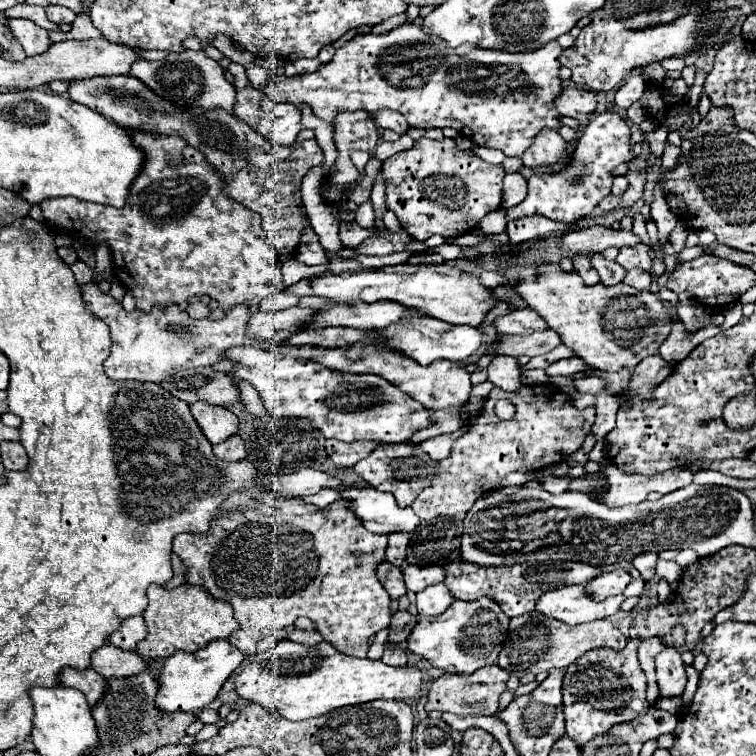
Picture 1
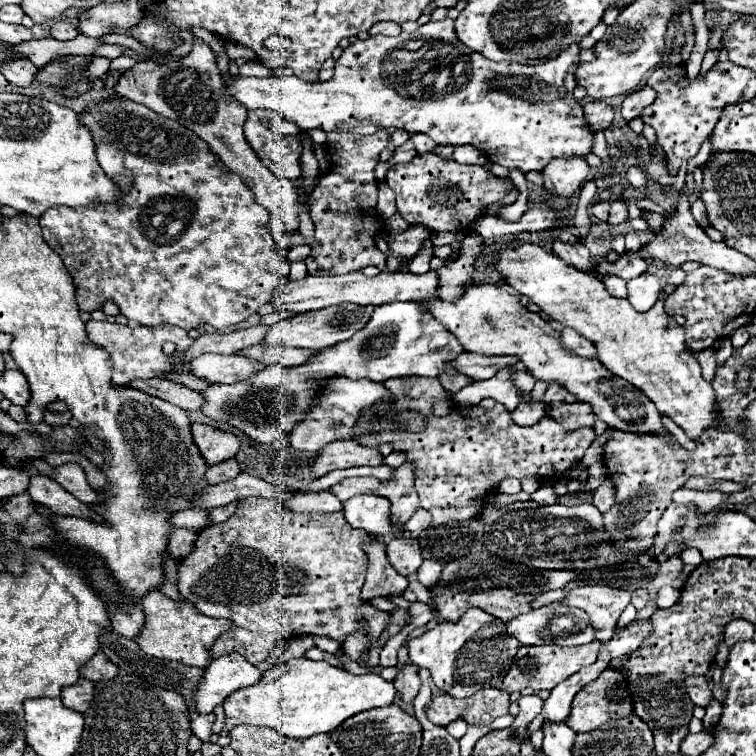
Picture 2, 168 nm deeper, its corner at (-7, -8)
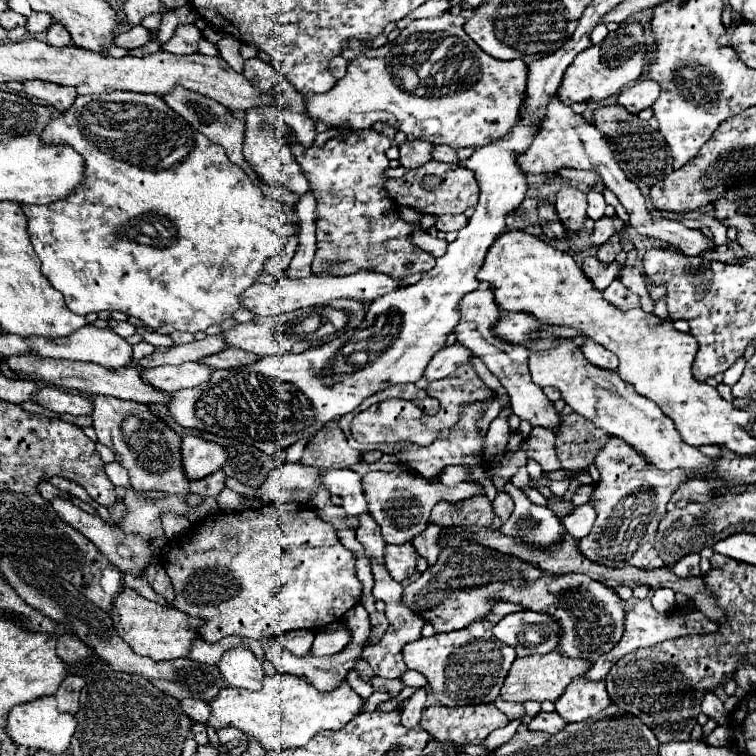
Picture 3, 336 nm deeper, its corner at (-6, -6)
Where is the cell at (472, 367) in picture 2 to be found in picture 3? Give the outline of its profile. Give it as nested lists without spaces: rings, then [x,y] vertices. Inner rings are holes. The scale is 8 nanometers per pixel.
[[[453,344],[453,346],[447,346],[443,348],[439,354],[433,356],[433,360],[429,362],[427,370],[425,370],[425,378],[429,382],[433,380],[439,380],[439,378],[447,378],[451,376],[459,366],[471,362],[473,356],[471,356],[471,350],[461,346],[461,344]]]

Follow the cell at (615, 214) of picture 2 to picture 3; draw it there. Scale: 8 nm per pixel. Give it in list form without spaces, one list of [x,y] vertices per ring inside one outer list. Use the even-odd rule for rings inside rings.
[[[603,216],[595,222],[593,230],[593,244],[605,244],[613,234],[623,228],[623,220],[619,216]]]

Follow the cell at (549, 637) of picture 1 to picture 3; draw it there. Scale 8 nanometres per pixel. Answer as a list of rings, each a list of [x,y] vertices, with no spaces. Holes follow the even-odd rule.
[[[553,650],[549,654],[533,654],[533,656],[517,658],[505,678],[505,684],[501,688],[501,698],[509,700],[509,702],[525,702],[525,700],[555,702],[565,692],[565,688],[571,684],[571,680],[585,674],[589,668],[591,668],[589,660],[569,658],[561,650]]]

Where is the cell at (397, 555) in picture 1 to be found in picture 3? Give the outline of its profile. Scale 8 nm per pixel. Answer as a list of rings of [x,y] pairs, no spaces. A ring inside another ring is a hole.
[[[405,542],[399,546],[397,544],[385,546],[385,566],[387,566],[391,578],[397,582],[403,582],[415,574],[417,558],[419,558],[419,554],[411,542]]]

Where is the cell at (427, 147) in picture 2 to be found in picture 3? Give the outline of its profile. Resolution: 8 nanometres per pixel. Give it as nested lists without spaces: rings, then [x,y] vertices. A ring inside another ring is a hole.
[[[433,146],[433,158],[443,160],[443,162],[457,162],[455,150],[451,150],[447,146]]]

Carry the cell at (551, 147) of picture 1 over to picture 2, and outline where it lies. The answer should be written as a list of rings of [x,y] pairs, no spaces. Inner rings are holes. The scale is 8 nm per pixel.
[[[556,158],[542,172],[544,188],[556,196],[570,198],[588,180],[590,172],[584,158]]]

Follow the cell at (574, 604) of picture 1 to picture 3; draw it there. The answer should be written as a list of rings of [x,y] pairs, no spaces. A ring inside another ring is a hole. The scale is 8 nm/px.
[[[525,610],[501,618],[493,628],[493,636],[503,644],[515,646],[517,656],[529,656],[555,650],[561,642],[559,630],[561,628],[553,616]]]

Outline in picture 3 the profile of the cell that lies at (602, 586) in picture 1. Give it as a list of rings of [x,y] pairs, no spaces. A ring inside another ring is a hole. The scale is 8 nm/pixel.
[[[567,574],[567,576],[549,576],[539,578],[531,584],[523,584],[519,588],[503,588],[499,594],[501,600],[517,602],[527,610],[553,614],[563,630],[563,638],[559,650],[565,656],[587,658],[595,662],[601,654],[609,652],[623,636],[623,620],[625,620],[625,600],[613,588],[599,584],[583,574]]]

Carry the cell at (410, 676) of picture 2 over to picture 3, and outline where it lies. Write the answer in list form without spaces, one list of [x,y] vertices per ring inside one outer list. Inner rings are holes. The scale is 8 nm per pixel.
[[[415,688],[415,694],[409,696],[407,700],[403,700],[401,704],[401,716],[403,716],[403,724],[409,726],[417,726],[421,720],[421,712],[425,708],[425,700],[427,700],[427,692],[425,688]]]

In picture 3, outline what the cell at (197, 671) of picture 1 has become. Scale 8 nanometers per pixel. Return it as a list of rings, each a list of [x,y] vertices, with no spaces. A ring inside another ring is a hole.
[[[235,648],[223,654],[219,662],[219,672],[225,686],[237,686],[247,690],[259,690],[265,678],[263,664],[255,658],[251,650],[245,648]]]

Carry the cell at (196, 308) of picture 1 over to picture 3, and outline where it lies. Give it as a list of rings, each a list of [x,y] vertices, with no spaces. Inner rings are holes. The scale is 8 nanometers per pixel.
[[[223,334],[217,336],[205,336],[203,340],[195,340],[189,344],[173,346],[169,352],[159,352],[155,350],[153,354],[133,360],[133,364],[139,364],[143,368],[155,368],[155,366],[165,366],[165,364],[185,364],[191,360],[201,360],[211,354],[217,354],[227,348],[227,342],[223,340]]]

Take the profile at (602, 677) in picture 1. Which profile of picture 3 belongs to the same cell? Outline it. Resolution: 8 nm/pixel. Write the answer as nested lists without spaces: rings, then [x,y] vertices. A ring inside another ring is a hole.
[[[575,678],[563,696],[555,702],[557,714],[565,722],[581,722],[587,720],[601,710],[611,706],[611,698],[605,690],[605,680],[599,682],[589,682],[585,678]]]

